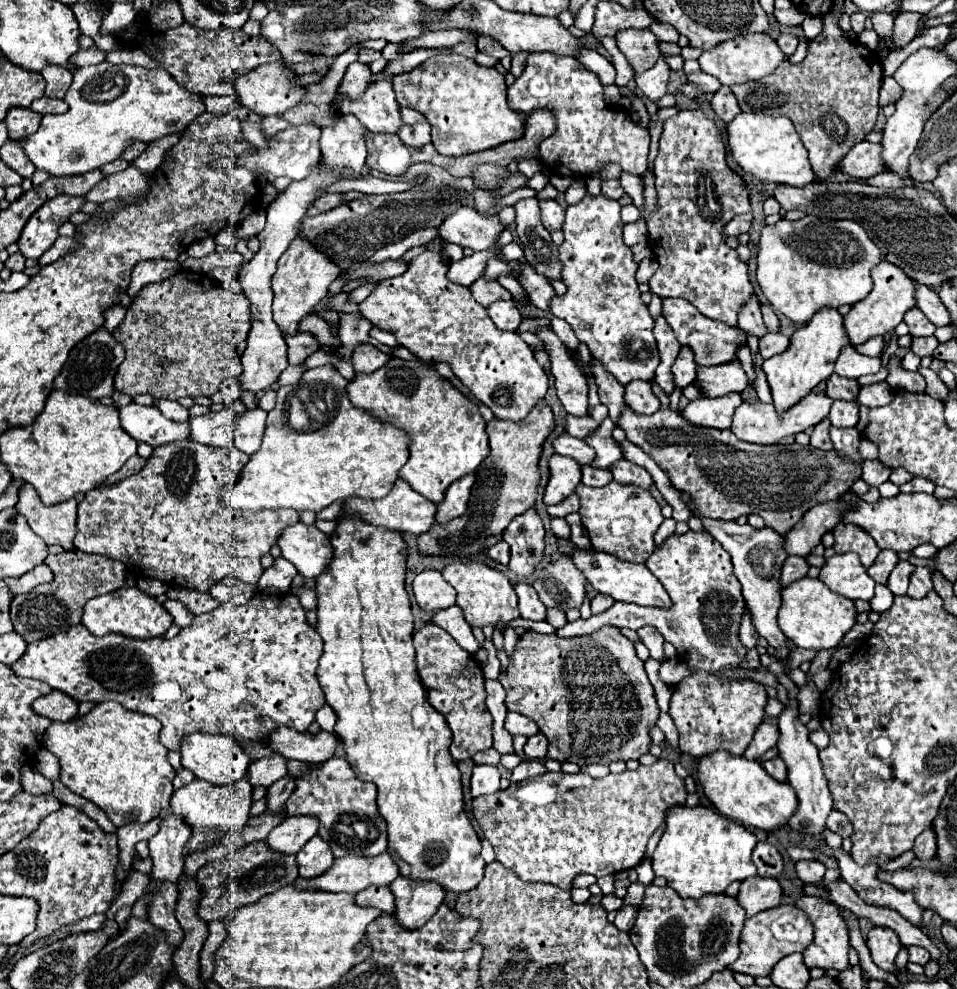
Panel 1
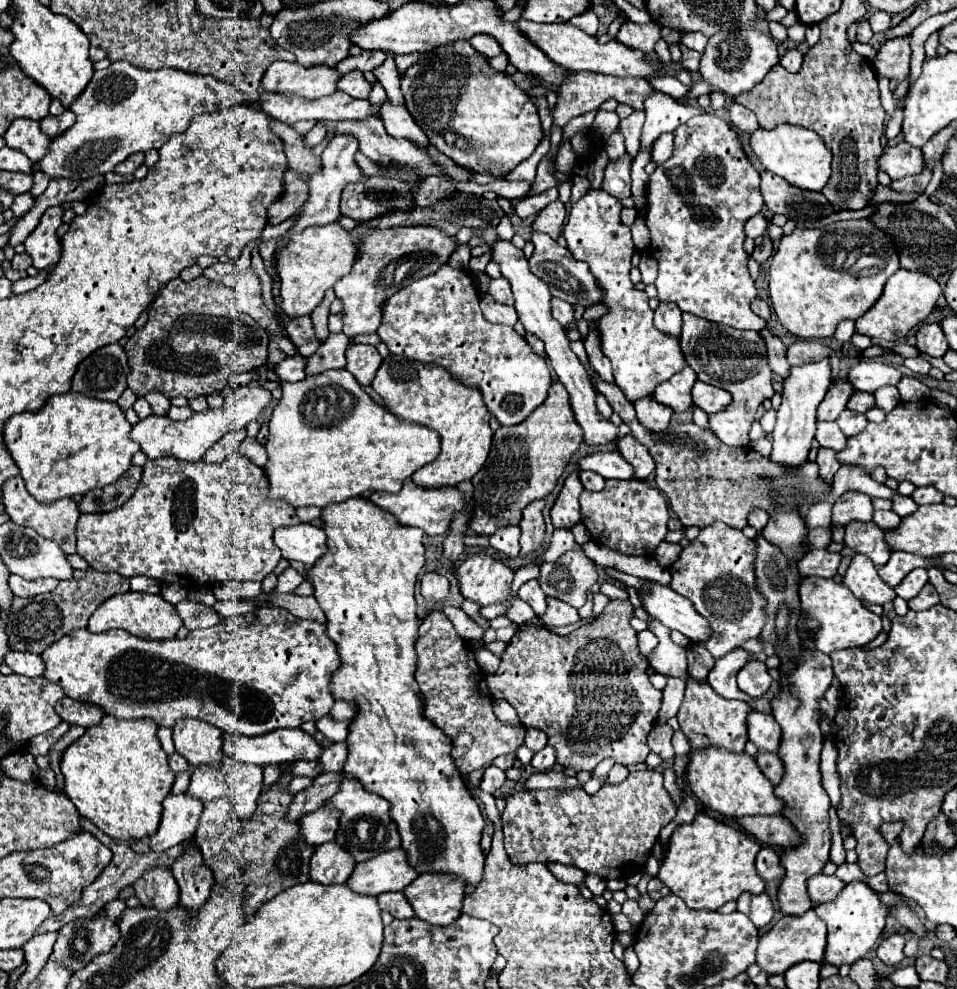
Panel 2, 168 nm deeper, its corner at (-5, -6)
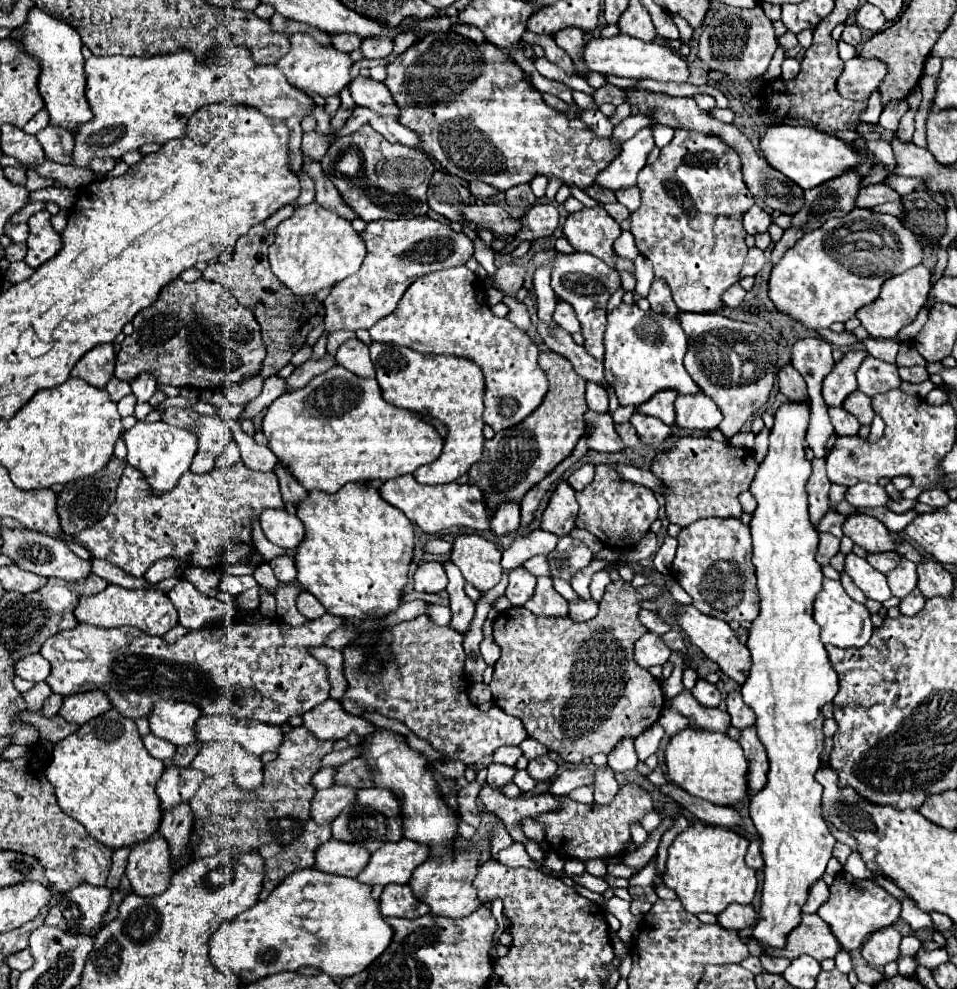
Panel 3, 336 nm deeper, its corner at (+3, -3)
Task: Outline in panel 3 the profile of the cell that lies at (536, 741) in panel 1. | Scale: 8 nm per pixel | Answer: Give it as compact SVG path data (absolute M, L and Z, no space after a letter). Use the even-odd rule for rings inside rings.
M544 755L544 757L540 757L540 759L532 759L526 771L528 771L528 775L530 775L532 779L548 783L548 781L554 777L556 769L558 769L558 765L556 765L548 755Z

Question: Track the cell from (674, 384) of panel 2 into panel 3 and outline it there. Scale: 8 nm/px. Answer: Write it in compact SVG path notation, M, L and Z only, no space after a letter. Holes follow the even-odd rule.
M660 391L660 395L654 395L648 403L642 403L636 411L648 417L656 417L666 425L674 425L674 401L676 393L674 391Z

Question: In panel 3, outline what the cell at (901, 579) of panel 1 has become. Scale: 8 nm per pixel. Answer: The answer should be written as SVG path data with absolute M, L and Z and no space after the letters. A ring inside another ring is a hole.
M902 559L894 571L886 573L886 577L888 577L888 585L892 589L892 595L902 599L916 587L916 579L918 579L916 565L908 559Z

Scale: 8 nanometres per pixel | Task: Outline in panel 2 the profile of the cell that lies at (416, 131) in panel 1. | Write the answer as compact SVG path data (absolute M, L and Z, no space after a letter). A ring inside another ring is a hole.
M386 100L382 110L380 110L380 118L382 118L382 122L386 126L386 132L390 136L406 138L406 140L412 140L420 146L428 144L428 138L424 136L424 130L420 130L420 126L414 122L414 118L408 114L408 110L404 106L392 106Z

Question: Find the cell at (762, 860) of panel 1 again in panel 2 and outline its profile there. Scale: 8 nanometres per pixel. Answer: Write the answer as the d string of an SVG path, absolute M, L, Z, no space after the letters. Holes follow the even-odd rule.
M764 846L764 848L758 852L758 856L756 856L756 870L758 870L758 874L760 874L766 882L770 882L770 880L780 880L780 878L784 878L784 874L786 874L786 870L784 870L782 864L780 864L780 856L778 856L776 850L770 848L770 846Z

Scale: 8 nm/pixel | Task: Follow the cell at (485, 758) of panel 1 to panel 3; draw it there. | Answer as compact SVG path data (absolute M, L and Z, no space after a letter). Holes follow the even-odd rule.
M500 747L496 753L494 753L494 761L496 763L504 763L504 765L516 765L518 757L522 757L522 751L520 747Z

